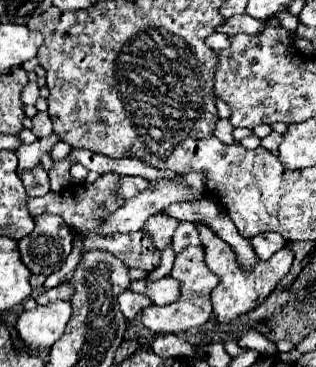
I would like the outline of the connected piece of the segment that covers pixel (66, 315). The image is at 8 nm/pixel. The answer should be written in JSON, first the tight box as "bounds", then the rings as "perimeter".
{"bounds":[18,300,72,348],"perimeter":[[[58,300],[46,306],[38,306],[30,312],[22,312],[18,318],[18,334],[32,348],[50,348],[64,332],[72,316],[72,302]]]}

